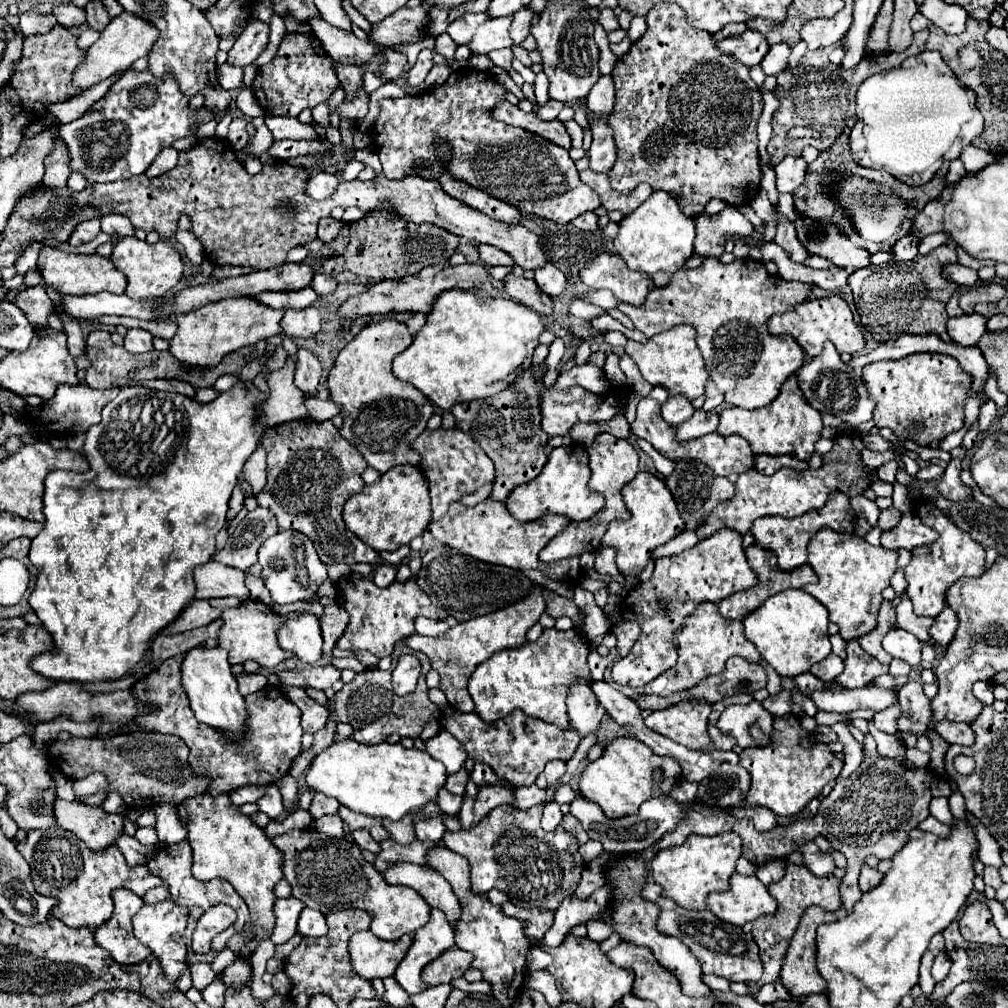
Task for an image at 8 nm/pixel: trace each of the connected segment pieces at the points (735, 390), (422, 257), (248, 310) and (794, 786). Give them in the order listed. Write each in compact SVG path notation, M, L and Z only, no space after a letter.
M706 258L698 268L694 270L678 270L666 288L654 288L642 306L628 306L620 304L618 308L634 322L636 330L644 332L648 338L654 334L660 334L664 330L670 330L678 324L690 324L696 328L696 340L698 348L704 356L706 370L710 378L716 382L718 390L724 392L726 402L730 406L742 406L746 410L762 408L770 404L778 392L782 382L794 374L804 364L804 350L800 350L798 342L792 336L772 336L766 330L766 322L776 314L782 314L790 310L794 304L800 304L808 298L812 286L802 282L788 282L780 276L772 276L766 272L762 262L756 262L752 258L734 260L732 264L724 264L716 258Z
M370 212L362 220L350 224L350 244L344 252L346 268L372 280L396 280L416 274L424 266L446 264L458 246L458 236L434 224L414 224L396 218L390 212Z
M238 296L238 298L224 298L212 304L206 304L198 310L190 310L186 314L176 316L178 332L170 340L170 352L184 364L192 366L218 366L218 362L248 344L256 344L258 340L280 336L280 320L284 316L284 310L268 308L254 298Z
M784 714L774 718L774 730L772 730L772 744L764 746L764 748L744 748L744 752L740 754L740 764L748 770L750 778L752 778L752 786L750 786L750 794L746 796L746 802L750 806L764 806L770 808L774 814L778 816L794 816L798 814L812 798L820 796L824 786L832 780L838 778L840 770L842 770L842 762L828 750L826 744L814 744L812 748L802 748L800 740L808 738L810 732L806 732L800 726L800 718L794 714Z

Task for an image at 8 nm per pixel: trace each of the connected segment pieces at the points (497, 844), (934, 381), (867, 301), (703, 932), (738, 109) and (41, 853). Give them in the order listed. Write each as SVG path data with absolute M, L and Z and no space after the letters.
M502 804L494 808L482 822L478 822L478 826L470 830L444 834L444 846L468 860L472 890L476 894L484 894L484 892L490 892L492 888L498 888L504 894L508 894L516 906L556 910L566 896L572 896L576 892L580 874L584 870L584 860L578 854L580 846L578 842L574 842L574 836L566 834L566 830L562 830L560 826L554 832L544 832L540 826L542 810L544 810L542 804L530 810L512 810L512 806Z
M912 354L900 360L882 360L874 362L862 368L862 380L864 386L868 388L870 398L874 398L876 408L874 408L874 424L876 428L890 428L896 434L910 434L910 426L920 426L918 434L914 434L914 440L918 446L930 446L948 434L960 430L964 426L964 400L966 392L970 388L970 376L960 370L958 362L946 354Z
M944 244L930 254L918 254L908 262L866 266L850 274L848 284L852 288L854 306L860 314L862 326L876 342L890 340L898 334L938 334L944 342L950 342L946 332L946 302L958 290L958 284L942 278L942 266L952 262L956 262L956 252Z
M664 896L658 898L656 904L660 906L658 930L680 938L690 948L690 952L698 958L704 974L724 976L730 982L752 982L762 976L762 962L758 958L758 946L752 940L752 934L746 934L742 932L742 928L722 922L710 910L690 912L690 910L680 908L670 898L664 898Z
M658 2L646 14L646 34L630 46L612 70L616 86L616 106L610 116L618 158L608 172L612 188L620 194L630 194L638 184L648 182L654 190L668 192L686 216L704 210L712 198L724 200L730 206L748 204L760 190L760 154L756 124L762 114L762 94L742 66L730 54L722 54L712 34L692 28L686 22L686 12L680 6Z
M62 828L30 832L24 842L18 842L18 852L32 868L36 892L56 898L58 904L52 914L72 928L84 926L96 930L102 922L110 920L114 909L111 892L116 888L128 888L144 896L150 888L164 884L162 878L150 874L148 866L130 868L118 846L110 846L106 852L94 852L78 836Z

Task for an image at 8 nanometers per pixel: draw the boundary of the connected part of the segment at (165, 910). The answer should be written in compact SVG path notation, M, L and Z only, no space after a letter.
M164 900L158 904L144 904L134 916L134 936L152 950L152 954L160 960L162 970L168 980L178 980L186 964L186 944L184 944L184 930L188 922L188 910L174 904L172 900Z

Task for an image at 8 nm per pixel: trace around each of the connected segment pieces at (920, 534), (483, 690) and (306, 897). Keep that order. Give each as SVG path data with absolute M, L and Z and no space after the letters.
M904 514L896 528L882 532L882 546L892 550L914 550L918 546L928 546L938 538L938 532L922 524L914 514Z
M550 628L542 632L538 642L526 642L526 646L494 654L486 662L482 662L478 670L474 670L468 682L468 692L476 704L476 714L486 722L494 722L520 708L532 718L542 718L544 722L554 722L556 726L566 728L568 714L564 700L568 694L568 686L574 676L590 676L586 664L588 652L588 642L576 628L566 632Z
M304 828L290 830L272 842L284 856L284 878L292 886L292 896L302 900L308 908L322 914L342 908L366 910L372 918L370 930L382 940L398 940L424 926L430 918L426 900L406 886L386 884L382 874L364 860L362 850L348 834L344 838L330 838L316 828Z

